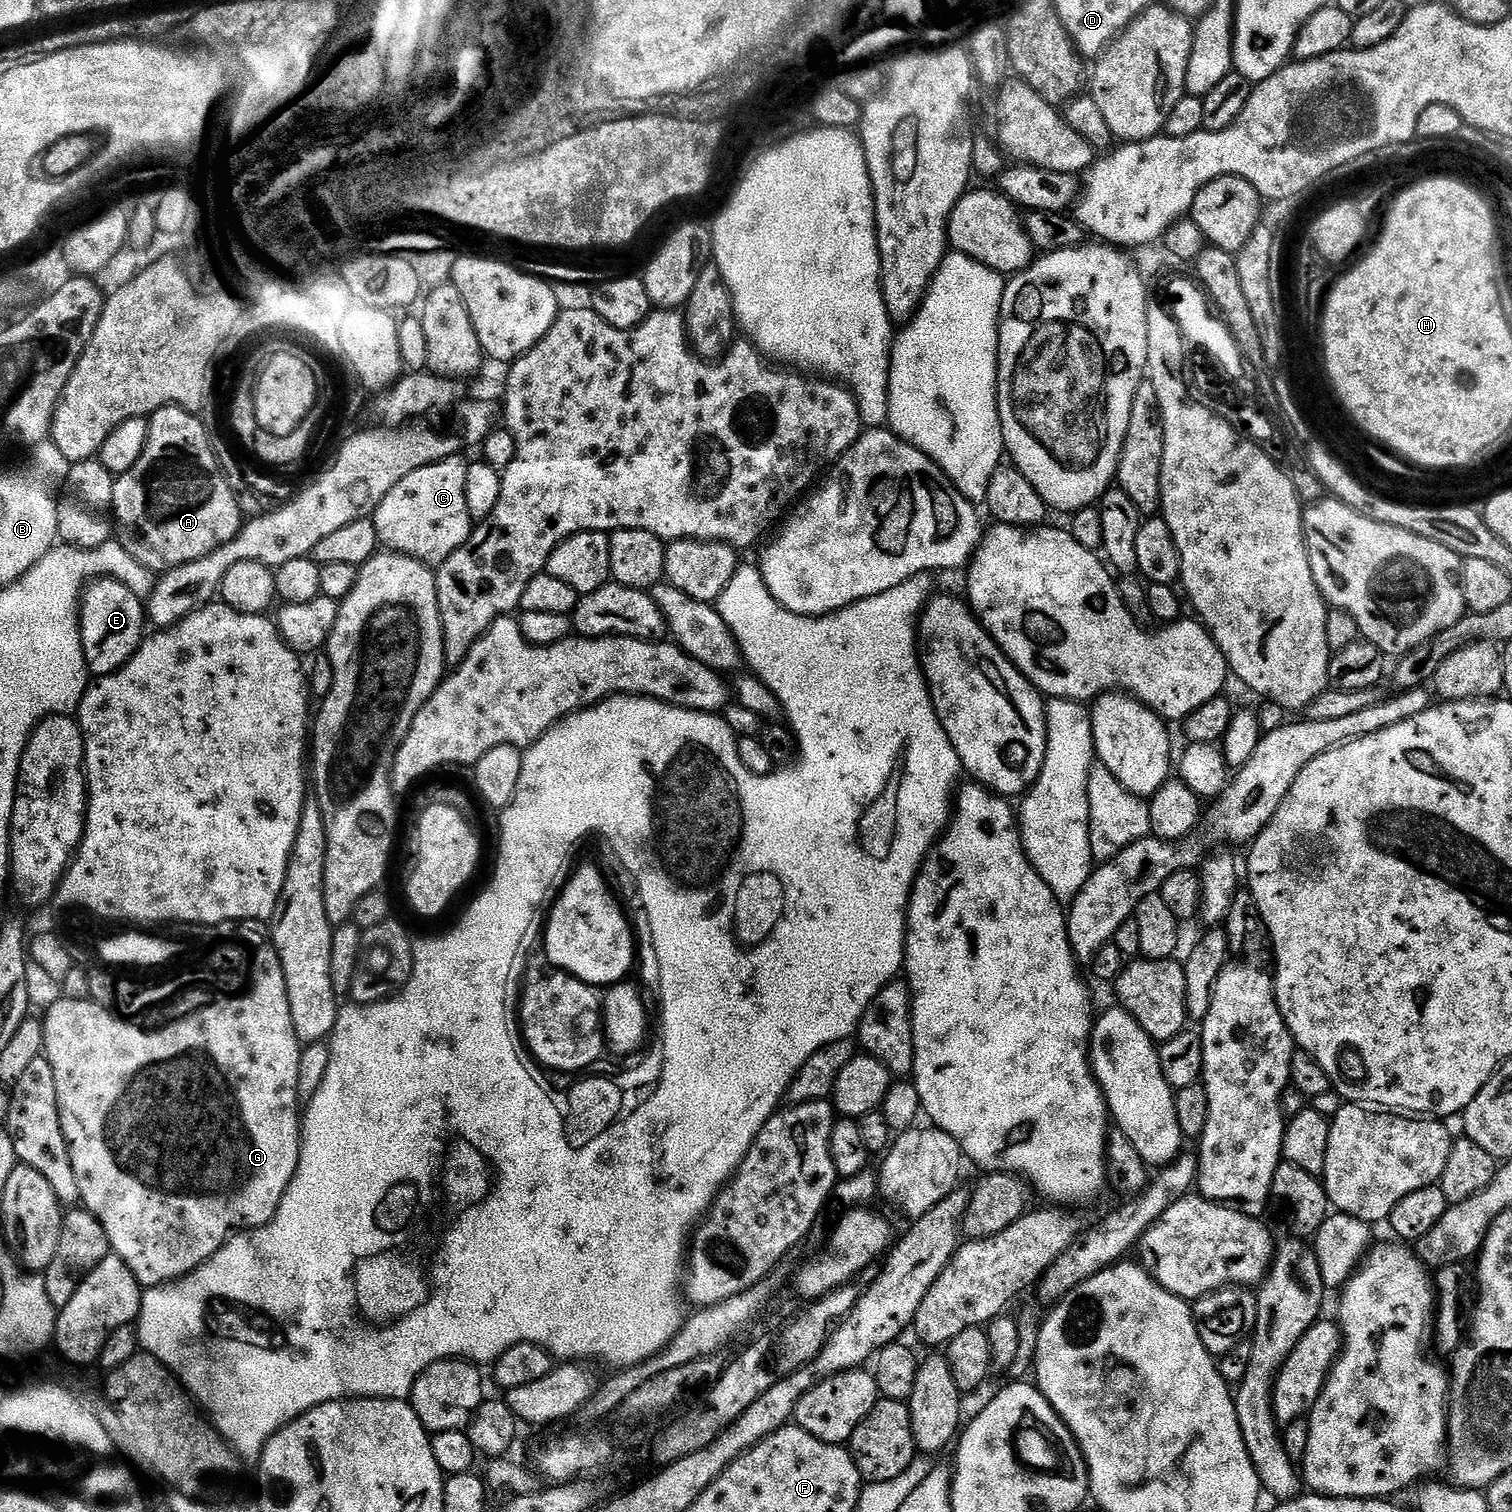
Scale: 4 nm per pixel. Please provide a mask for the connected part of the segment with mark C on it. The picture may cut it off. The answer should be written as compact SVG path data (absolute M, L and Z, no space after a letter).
M463 455L447 456L445 460L434 462L430 466L422 466L386 494L382 502L377 506L374 519L376 522L376 533L380 544L385 549L401 552L404 556L413 556L416 560L429 566L439 566L444 563L454 550L458 550L472 536L474 521L470 510L466 506L466 474L468 473L469 461Z

